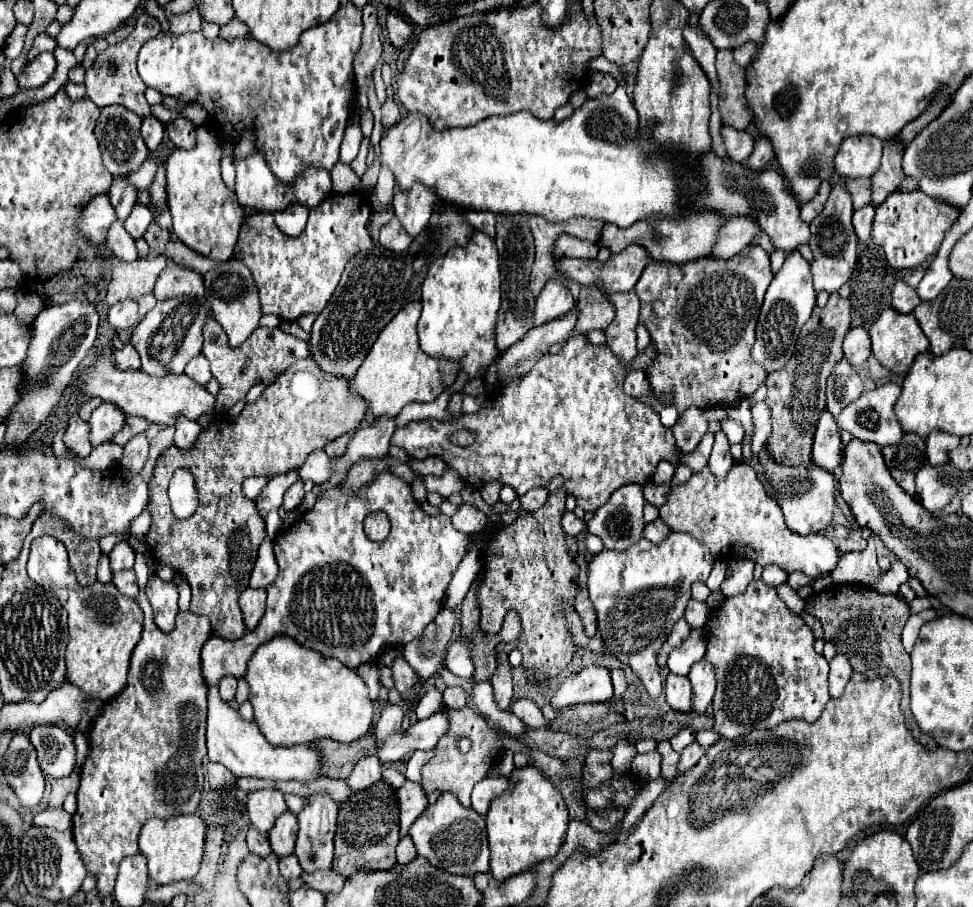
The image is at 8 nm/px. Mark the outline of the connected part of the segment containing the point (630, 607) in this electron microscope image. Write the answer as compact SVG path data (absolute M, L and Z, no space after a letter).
M670 532L666 540L662 540L660 544L652 544L650 540L642 538L624 552L604 548L588 564L588 592L598 612L598 632L604 640L606 654L612 654L620 658L624 664L628 664L640 676L652 698L658 698L662 694L662 678L658 674L660 666L656 664L656 654L666 636L670 634L672 624L684 616L684 608L690 600L692 582L708 580L714 562L716 558L710 556L706 546L694 542L690 534Z

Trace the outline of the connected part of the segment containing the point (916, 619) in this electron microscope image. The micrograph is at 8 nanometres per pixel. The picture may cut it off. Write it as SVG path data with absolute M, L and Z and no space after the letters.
M928 608L928 610L922 610L922 612L918 612L918 614L912 614L912 616L908 618L908 622L906 622L906 626L904 626L904 634L902 634L902 644L904 644L904 648L906 648L906 650L912 650L914 642L916 642L916 638L918 638L920 626L922 626L924 622L928 622L928 620L938 618L938 616L940 616L940 612L934 610L934 608Z

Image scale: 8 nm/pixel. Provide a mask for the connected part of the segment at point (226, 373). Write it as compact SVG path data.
M210 316L210 318L206 320L206 326L204 326L204 350L202 350L202 354L210 360L212 376L220 382L220 392L218 392L218 396L216 396L216 410L220 412L220 410L230 410L238 400L246 398L246 392L248 392L252 386L256 386L256 384L260 384L260 382L262 382L262 384L268 384L272 372L280 374L280 372L284 372L290 364L294 364L296 360L306 358L306 356L308 356L308 344L306 344L304 340L292 336L292 334L282 332L280 328L256 328L256 330L252 332L252 336L250 336L238 350L232 350L232 348L228 346L228 338L226 338L224 330L222 330L222 328L218 326L218 322Z

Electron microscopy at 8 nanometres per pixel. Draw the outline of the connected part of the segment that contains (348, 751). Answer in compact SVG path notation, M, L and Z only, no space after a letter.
M370 730L368 734L350 744L340 744L334 740L318 740L314 742L314 746L320 750L324 758L324 768L322 768L324 776L348 778L358 758L366 754L376 754L376 736L374 730Z

